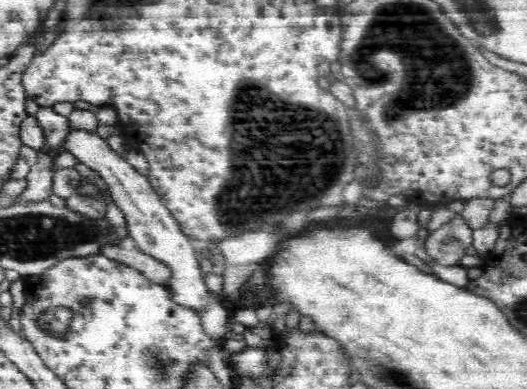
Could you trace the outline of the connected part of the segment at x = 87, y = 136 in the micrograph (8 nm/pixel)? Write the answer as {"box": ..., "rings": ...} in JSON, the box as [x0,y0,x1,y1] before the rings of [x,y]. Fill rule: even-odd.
{"box":[60,125,211,309],"rings":[[[69,125],[63,141],[60,142],[60,147],[81,159],[81,162],[99,174],[107,183],[113,203],[124,214],[132,244],[171,267],[173,279],[167,285],[173,288],[173,298],[199,309],[211,296],[195,256],[195,243],[181,233],[173,216],[158,200],[148,177],[135,171],[133,166],[111,149],[107,142],[103,137],[99,137],[97,132]]]}

